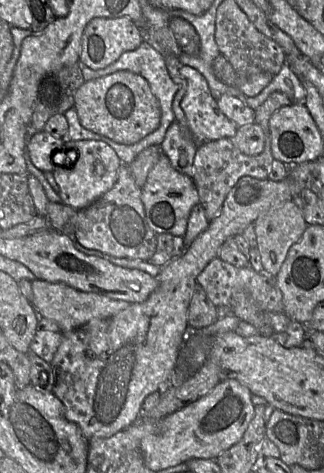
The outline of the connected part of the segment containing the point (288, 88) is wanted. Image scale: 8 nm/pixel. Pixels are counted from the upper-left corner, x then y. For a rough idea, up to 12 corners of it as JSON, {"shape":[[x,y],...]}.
{"shape":[[287,63],[258,95],[244,102],[256,110],[271,93],[304,103],[306,90]]}

